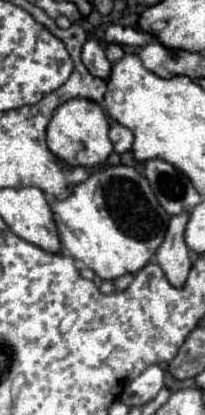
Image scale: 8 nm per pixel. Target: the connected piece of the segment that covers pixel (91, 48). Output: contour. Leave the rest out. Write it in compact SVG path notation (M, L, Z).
M89 39L85 45L83 45L83 53L81 53L81 59L83 59L83 65L89 69L91 75L107 81L111 77L111 63L109 59L105 57L105 51L101 49L101 45L93 39Z

